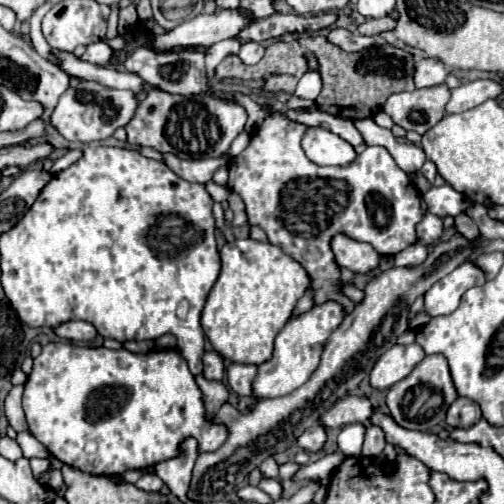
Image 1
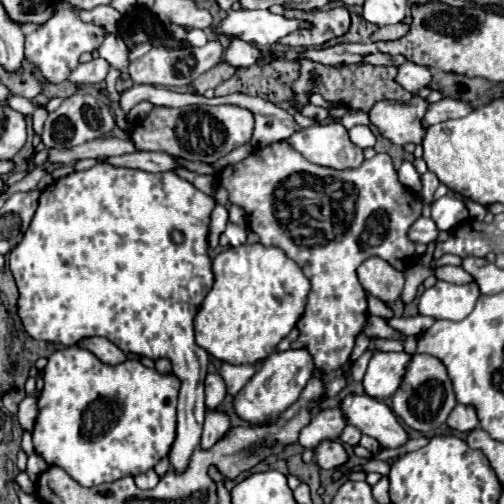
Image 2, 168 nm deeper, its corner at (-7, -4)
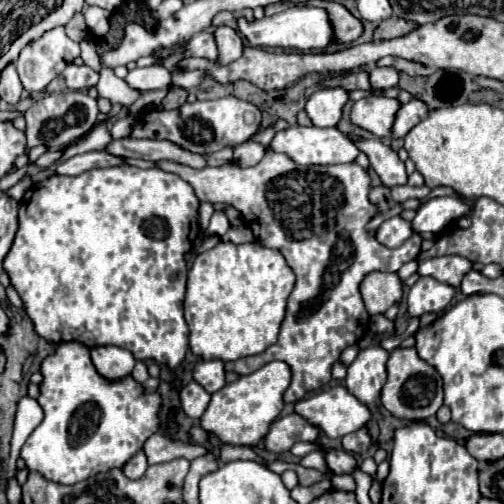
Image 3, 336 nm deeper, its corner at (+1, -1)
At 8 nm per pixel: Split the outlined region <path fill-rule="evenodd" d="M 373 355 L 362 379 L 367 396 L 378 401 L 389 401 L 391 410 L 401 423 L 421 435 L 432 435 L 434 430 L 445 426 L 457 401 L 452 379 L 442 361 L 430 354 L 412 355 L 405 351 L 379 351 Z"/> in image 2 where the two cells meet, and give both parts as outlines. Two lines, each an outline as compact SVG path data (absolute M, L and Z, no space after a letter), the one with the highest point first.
M379 351L373 355L362 379L364 391L371 398L388 402L402 383L413 355L405 351Z
M415 353L412 361L408 363L402 383L391 397L389 404L404 426L409 426L421 435L432 435L434 430L445 426L450 412L457 405L452 379L446 366L430 354Z

